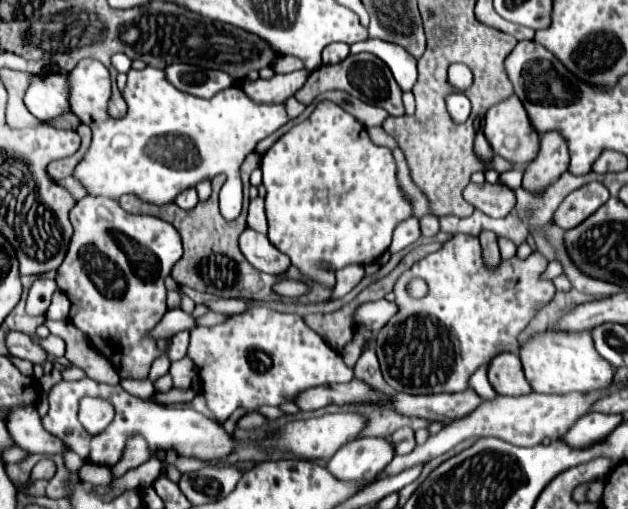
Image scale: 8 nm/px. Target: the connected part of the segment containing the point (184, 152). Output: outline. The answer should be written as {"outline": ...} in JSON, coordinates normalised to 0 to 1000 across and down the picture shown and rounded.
{"outline":[[[132,116],[108,143],[110,159],[110,214],[126,230],[129,242],[142,246],[148,257],[148,277],[132,312],[123,320],[116,348],[139,371],[132,371],[116,348],[91,352],[88,360],[107,371],[119,395],[142,383],[167,383],[177,391],[189,391],[199,379],[215,379],[228,395],[263,403],[279,395],[279,387],[298,371],[311,367],[323,352],[339,352],[349,340],[371,336],[368,328],[384,328],[387,312],[406,297],[406,285],[441,257],[447,246],[454,246],[457,222],[454,206],[409,206],[403,202],[387,175],[365,171],[358,179],[349,179],[336,194],[320,194],[298,187],[291,179],[282,179],[266,155],[256,136],[231,132],[228,139],[205,139],[202,167],[196,175],[196,194],[202,202],[202,226],[196,234],[177,234],[170,226],[170,198],[177,187],[177,159],[174,139],[164,124],[151,116]]]}

